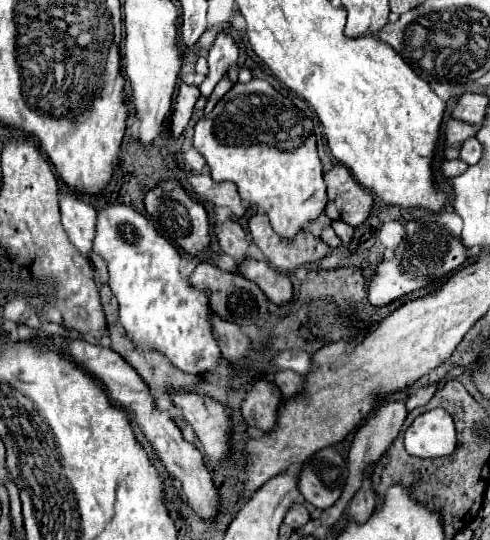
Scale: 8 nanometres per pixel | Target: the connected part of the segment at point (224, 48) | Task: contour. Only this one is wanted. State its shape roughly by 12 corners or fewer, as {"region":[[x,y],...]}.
{"region":[[218,34],[208,54],[208,76],[200,86],[210,98],[216,84],[238,62],[238,46]]}

